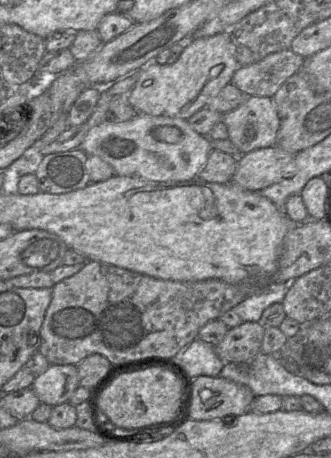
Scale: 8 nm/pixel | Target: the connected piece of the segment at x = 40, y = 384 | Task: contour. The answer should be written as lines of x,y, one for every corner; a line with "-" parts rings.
51,365
36,375
31,389
40,402
56,406
68,402
80,386
76,365

